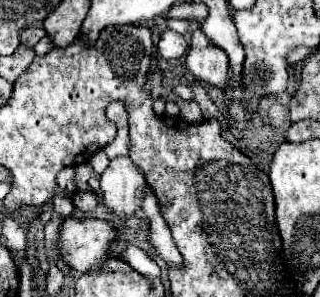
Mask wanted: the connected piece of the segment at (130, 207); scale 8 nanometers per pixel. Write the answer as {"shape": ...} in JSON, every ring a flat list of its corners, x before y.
{"shape":[[130,157,112,159,108,169,100,175,102,205,108,213,122,219,132,217,142,207,146,187,142,171,130,161]]}

